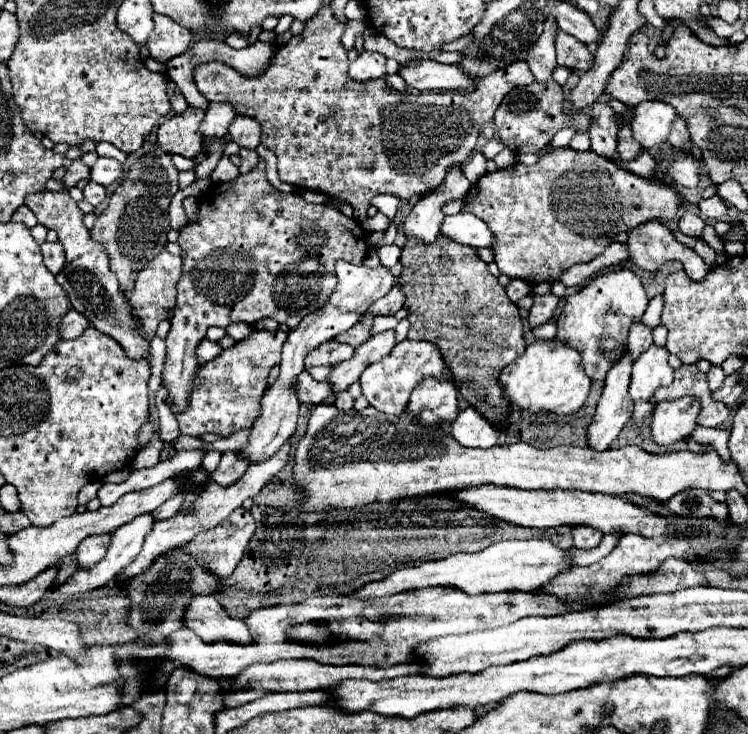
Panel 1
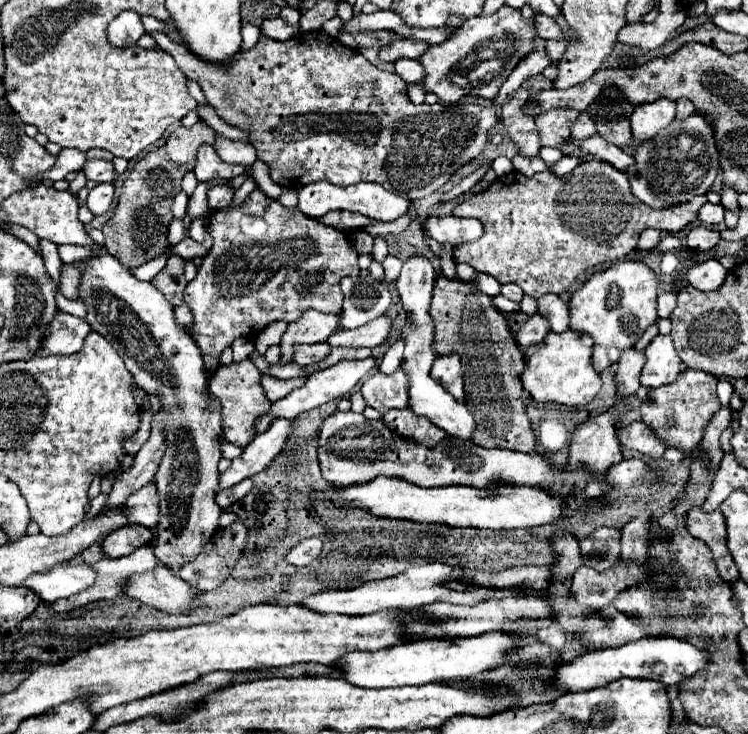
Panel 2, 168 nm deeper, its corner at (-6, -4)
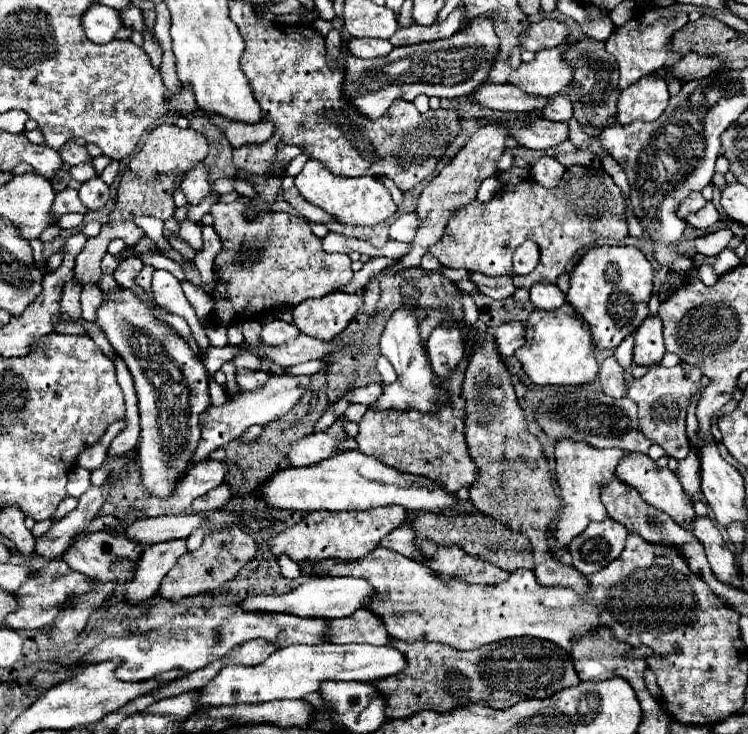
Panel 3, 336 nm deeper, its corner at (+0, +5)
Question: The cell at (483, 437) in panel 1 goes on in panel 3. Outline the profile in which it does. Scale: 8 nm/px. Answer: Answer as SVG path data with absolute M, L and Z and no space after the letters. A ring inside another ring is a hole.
M404 276L400 282L400 296L402 296L402 304L398 310L392 312L382 338L380 338L380 350L382 354L390 360L390 364L394 366L394 370L398 372L398 380L394 384L384 384L384 394L372 404L374 408L394 408L394 410L418 410L418 412L440 412L440 408L448 408L452 406L450 396L442 398L442 386L436 384L436 376L428 364L426 358L426 350L424 350L424 340L420 338L420 330L418 330L418 318L416 318L416 310L418 310L418 300L420 300L420 290L416 288L414 280Z

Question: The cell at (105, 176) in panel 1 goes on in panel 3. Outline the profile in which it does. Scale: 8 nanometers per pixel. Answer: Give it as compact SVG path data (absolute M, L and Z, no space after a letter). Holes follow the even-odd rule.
M66 144L60 148L60 156L66 164L70 166L76 166L76 164L84 164L84 162L90 162L92 156L88 154L88 150L84 146L76 146L76 144Z

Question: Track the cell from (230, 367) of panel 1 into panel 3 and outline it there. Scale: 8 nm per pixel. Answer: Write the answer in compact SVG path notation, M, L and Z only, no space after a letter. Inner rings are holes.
M332 292L322 298L308 298L292 308L294 326L300 330L300 334L332 340L348 326L360 306L362 296L346 292Z

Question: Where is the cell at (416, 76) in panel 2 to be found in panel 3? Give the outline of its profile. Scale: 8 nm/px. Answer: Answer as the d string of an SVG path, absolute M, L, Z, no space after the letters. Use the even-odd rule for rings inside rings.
M352 38L348 48L352 50L354 56L360 58L380 58L380 56L388 56L388 52L394 46L388 40L380 40L380 38Z

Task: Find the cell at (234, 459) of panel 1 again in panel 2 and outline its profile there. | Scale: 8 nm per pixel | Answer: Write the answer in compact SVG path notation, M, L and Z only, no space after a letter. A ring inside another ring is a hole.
M246 479L246 481L242 481L242 483L238 483L238 485L230 487L230 489L224 489L222 493L216 493L216 503L218 503L218 507L224 511L224 509L228 509L232 503L242 501L244 495L246 495L250 489L252 489L252 479Z

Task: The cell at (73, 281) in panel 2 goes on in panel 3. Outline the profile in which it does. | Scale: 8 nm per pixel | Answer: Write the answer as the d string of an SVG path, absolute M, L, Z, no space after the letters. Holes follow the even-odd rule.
M70 280L68 284L64 284L64 290L62 290L62 302L60 302L60 308L62 308L62 314L68 318L68 316L74 316L74 318L80 318L80 290L82 290L82 284L78 284L76 280Z

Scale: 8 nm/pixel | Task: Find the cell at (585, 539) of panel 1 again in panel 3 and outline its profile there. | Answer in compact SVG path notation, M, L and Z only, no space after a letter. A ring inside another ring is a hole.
M610 518L588 524L588 528L572 540L572 546L568 546L572 566L584 576L600 572L600 568L620 556L626 536L628 530Z

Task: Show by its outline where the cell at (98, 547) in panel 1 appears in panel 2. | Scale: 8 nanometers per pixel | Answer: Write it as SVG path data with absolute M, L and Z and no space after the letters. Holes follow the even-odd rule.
M126 525L110 533L110 537L106 537L106 541L102 543L102 551L106 557L122 557L134 553L138 547L152 543L154 543L152 529L146 529L142 525Z

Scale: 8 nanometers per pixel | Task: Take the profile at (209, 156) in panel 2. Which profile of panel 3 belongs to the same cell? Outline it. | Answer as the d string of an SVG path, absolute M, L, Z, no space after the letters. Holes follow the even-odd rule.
M204 162L196 164L184 174L182 180L182 190L188 198L190 204L198 204L208 192L210 192L210 182L208 182L208 172L204 172Z

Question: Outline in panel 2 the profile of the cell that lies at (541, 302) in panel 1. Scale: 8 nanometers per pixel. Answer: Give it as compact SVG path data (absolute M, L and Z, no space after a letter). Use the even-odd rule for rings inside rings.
M532 315L522 327L518 333L514 333L514 341L518 343L518 347L524 351L528 349L530 345L536 345L540 343L546 333L550 331L550 325L546 325L546 319L544 317L538 317L538 315Z

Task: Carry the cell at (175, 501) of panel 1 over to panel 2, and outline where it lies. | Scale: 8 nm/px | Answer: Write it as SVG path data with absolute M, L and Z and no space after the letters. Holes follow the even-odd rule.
M154 483L132 493L130 501L126 501L126 519L128 523L144 525L148 529L156 529L158 523L158 493Z

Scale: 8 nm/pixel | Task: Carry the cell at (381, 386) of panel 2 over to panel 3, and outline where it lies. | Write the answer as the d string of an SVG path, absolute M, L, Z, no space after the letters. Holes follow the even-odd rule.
M374 382L374 384L362 386L362 388L354 388L348 394L348 400L352 404L356 404L356 402L360 402L360 404L374 404L380 398L380 392L382 392L382 384L380 382Z

